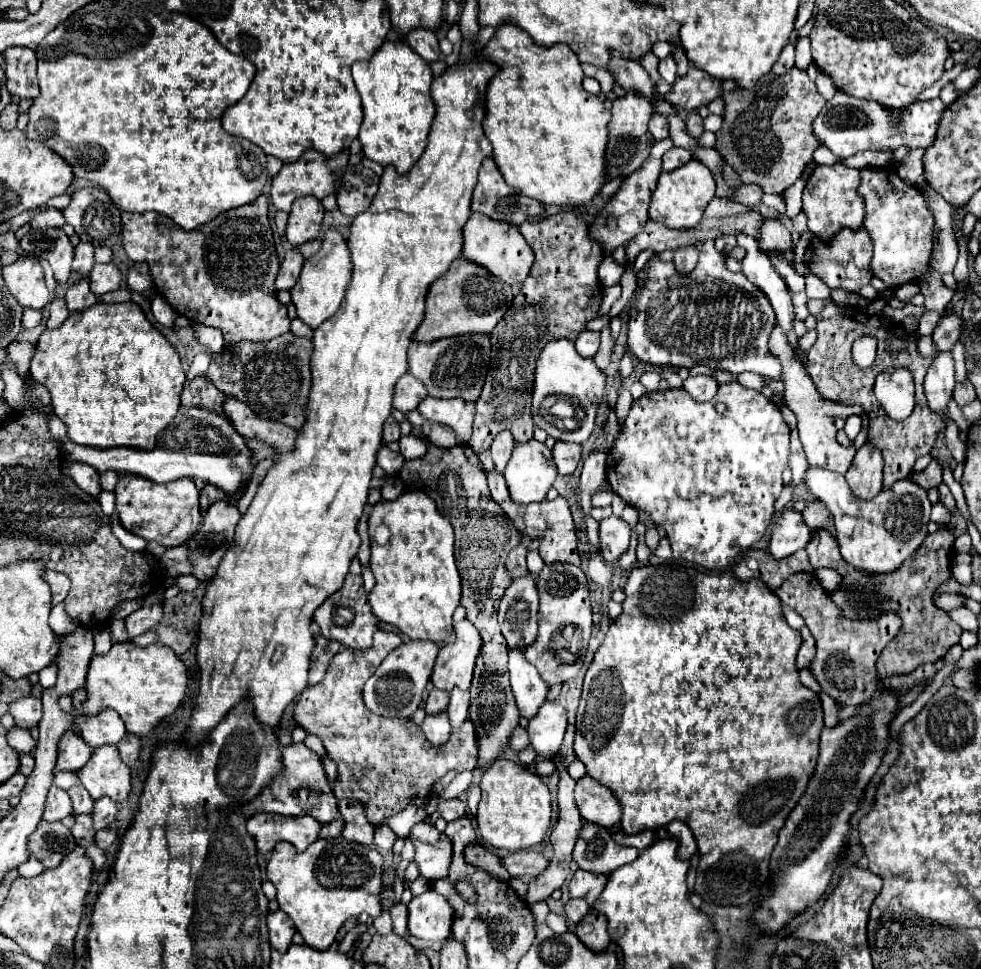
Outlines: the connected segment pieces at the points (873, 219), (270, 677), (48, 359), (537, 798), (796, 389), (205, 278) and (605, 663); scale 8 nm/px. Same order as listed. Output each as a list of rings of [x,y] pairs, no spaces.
[[[863,168],[859,192],[867,206],[865,228],[869,230],[875,246],[871,260],[873,274],[891,286],[923,276],[929,268],[929,256],[933,250],[933,224],[929,222],[929,210],[919,188],[899,180],[893,170]]]
[[[479,28],[471,38],[471,58],[447,66],[433,78],[431,94],[437,114],[425,152],[407,174],[399,174],[391,164],[385,166],[371,206],[363,214],[357,214],[349,228],[347,244],[353,258],[353,278],[341,308],[313,334],[313,386],[307,406],[307,424],[299,432],[297,450],[275,456],[275,466],[267,470],[249,510],[239,520],[231,548],[223,556],[217,574],[207,584],[207,594],[203,598],[205,614],[201,618],[197,644],[201,692],[193,716],[187,722],[189,746],[201,742],[207,730],[213,730],[243,698],[253,700],[259,722],[275,726],[285,706],[307,688],[309,654],[315,646],[311,632],[313,614],[343,586],[351,560],[359,554],[361,536],[357,526],[365,506],[369,506],[373,466],[377,464],[377,452],[383,446],[383,424],[393,410],[393,388],[409,370],[407,352],[415,330],[425,318],[429,286],[461,256],[463,226],[471,216],[471,196],[477,184],[477,172],[483,158],[491,156],[491,148],[483,138],[485,94],[489,80],[499,66],[485,60],[483,50],[493,36],[495,28]]]
[[[135,302],[99,304],[69,314],[59,328],[45,330],[39,336],[29,372],[49,390],[53,414],[67,424],[69,438],[75,444],[93,448],[131,446],[153,450],[157,434],[175,418],[181,406],[179,396],[185,384],[185,370],[177,350],[147,320]]]
[[[497,758],[489,764],[481,778],[481,802],[477,808],[477,828],[483,842],[493,848],[503,848],[509,852],[527,850],[543,842],[545,832],[551,826],[551,792],[547,784],[533,774],[529,768]]]
[[[775,326],[771,338],[769,338],[769,350],[771,354],[779,356],[781,364],[783,364],[783,384],[785,384],[785,402],[787,406],[797,414],[797,430],[799,430],[799,438],[803,442],[805,454],[807,454],[807,462],[811,468],[823,468],[829,472],[837,472],[837,474],[847,474],[851,460],[855,456],[855,452],[849,452],[849,448],[841,446],[835,438],[835,424],[833,424],[833,416],[849,416],[849,406],[843,404],[835,404],[825,400],[813,386],[807,370],[801,366],[801,362],[795,358],[791,346],[787,344],[785,334],[779,330],[779,326]]]
[[[259,196],[255,202],[247,204],[247,206],[239,206],[235,210],[227,210],[223,214],[219,214],[217,218],[213,218],[211,222],[191,230],[191,232],[185,232],[181,230],[179,226],[175,224],[169,224],[171,218],[167,218],[165,214],[159,214],[159,212],[143,212],[143,214],[129,214],[129,212],[123,212],[123,248],[127,252],[127,256],[131,260],[145,260],[149,262],[151,266],[151,276],[153,276],[153,284],[157,288],[157,292],[173,306],[173,310],[179,314],[179,316],[185,316],[189,318],[191,322],[199,322],[199,324],[205,324],[205,326],[211,326],[211,328],[217,328],[223,332],[223,340],[225,340],[225,346],[233,346],[241,340],[251,340],[251,342],[265,342],[265,340],[273,340],[285,332],[289,332],[289,316],[287,316],[287,308],[277,300],[277,294],[275,294],[275,278],[277,278],[277,272],[279,272],[279,258],[277,258],[277,250],[275,250],[275,242],[273,242],[273,232],[271,232],[271,224],[269,224],[269,218],[267,218],[267,198],[265,196]]]
[[[683,564],[633,568],[625,584],[625,594],[627,598],[623,602],[623,612],[611,622],[609,632],[595,652],[593,662],[585,674],[583,694],[577,710],[575,754],[585,764],[591,778],[609,786],[617,794],[623,806],[621,826],[625,834],[657,830],[673,820],[685,822],[691,828],[701,852],[695,890],[703,896],[705,902],[713,902],[719,906],[747,904],[757,898],[761,886],[769,878],[769,858],[777,844],[777,832],[805,794],[819,756],[823,708],[819,694],[803,686],[799,680],[799,668],[795,664],[795,658],[801,646],[801,634],[787,626],[779,598],[767,588],[763,580],[743,582],[735,578],[733,572],[705,574]]]

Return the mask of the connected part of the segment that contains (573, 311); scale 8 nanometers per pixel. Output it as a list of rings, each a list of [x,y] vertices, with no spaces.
[[[565,210],[565,212],[557,212],[557,214],[543,214],[543,216],[539,216],[539,218],[533,218],[533,220],[523,222],[523,224],[521,224],[521,234],[527,238],[527,242],[529,242],[531,248],[535,250],[535,264],[533,264],[533,270],[531,270],[531,274],[527,276],[527,280],[523,282],[521,292],[513,298],[511,308],[507,310],[507,314],[499,320],[499,324],[497,324],[497,326],[493,328],[493,332],[491,332],[491,350],[493,350],[493,352],[491,352],[491,370],[487,372],[487,378],[485,378],[485,386],[483,386],[481,396],[479,396],[479,400],[475,402],[475,406],[477,406],[477,416],[475,416],[475,422],[473,422],[473,436],[471,436],[471,440],[467,442],[477,454],[481,454],[483,450],[487,450],[487,448],[491,446],[493,438],[499,434],[499,430],[505,430],[507,426],[509,426],[509,430],[513,432],[513,436],[515,436],[517,442],[529,442],[529,440],[533,438],[533,426],[535,426],[535,424],[533,424],[533,414],[531,414],[531,392],[533,392],[533,382],[535,382],[535,360],[539,358],[541,348],[545,346],[545,338],[547,338],[547,340],[559,340],[559,338],[577,340],[577,336],[587,328],[587,322],[599,316],[599,308],[601,308],[601,300],[603,300],[603,286],[601,286],[601,280],[599,280],[597,270],[599,270],[599,264],[603,262],[605,254],[603,254],[603,248],[589,236],[589,224],[583,220],[581,214],[577,214],[577,212],[573,212],[573,210]]]

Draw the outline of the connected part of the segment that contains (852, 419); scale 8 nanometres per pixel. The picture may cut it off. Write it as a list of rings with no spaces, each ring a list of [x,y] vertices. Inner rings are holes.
[[[851,415],[845,420],[844,432],[853,442],[861,431],[862,418],[858,415]]]

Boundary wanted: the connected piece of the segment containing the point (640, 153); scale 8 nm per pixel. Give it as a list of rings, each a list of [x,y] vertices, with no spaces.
[[[627,92],[623,98],[617,98],[611,108],[613,120],[609,122],[609,146],[607,146],[607,174],[609,178],[617,176],[629,176],[633,174],[645,160],[651,148],[651,134],[647,130],[647,124],[653,116],[651,104],[639,96]]]

